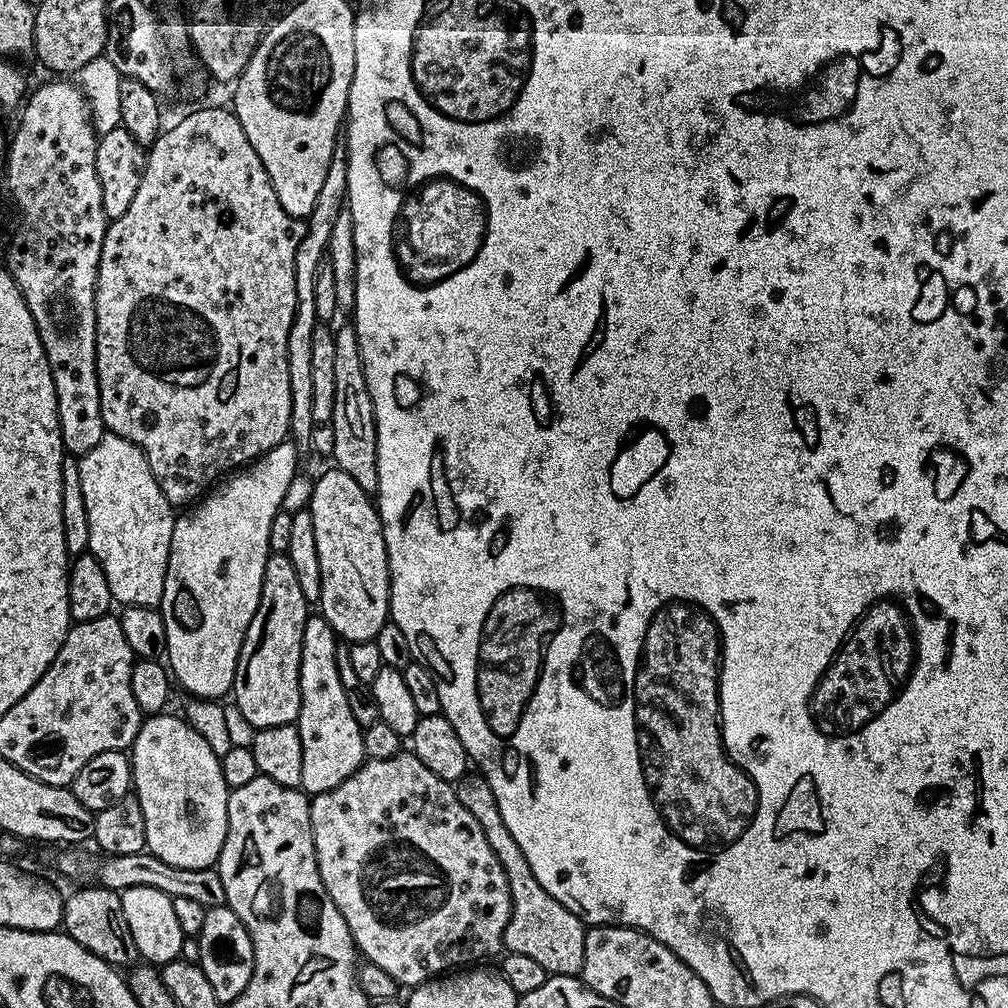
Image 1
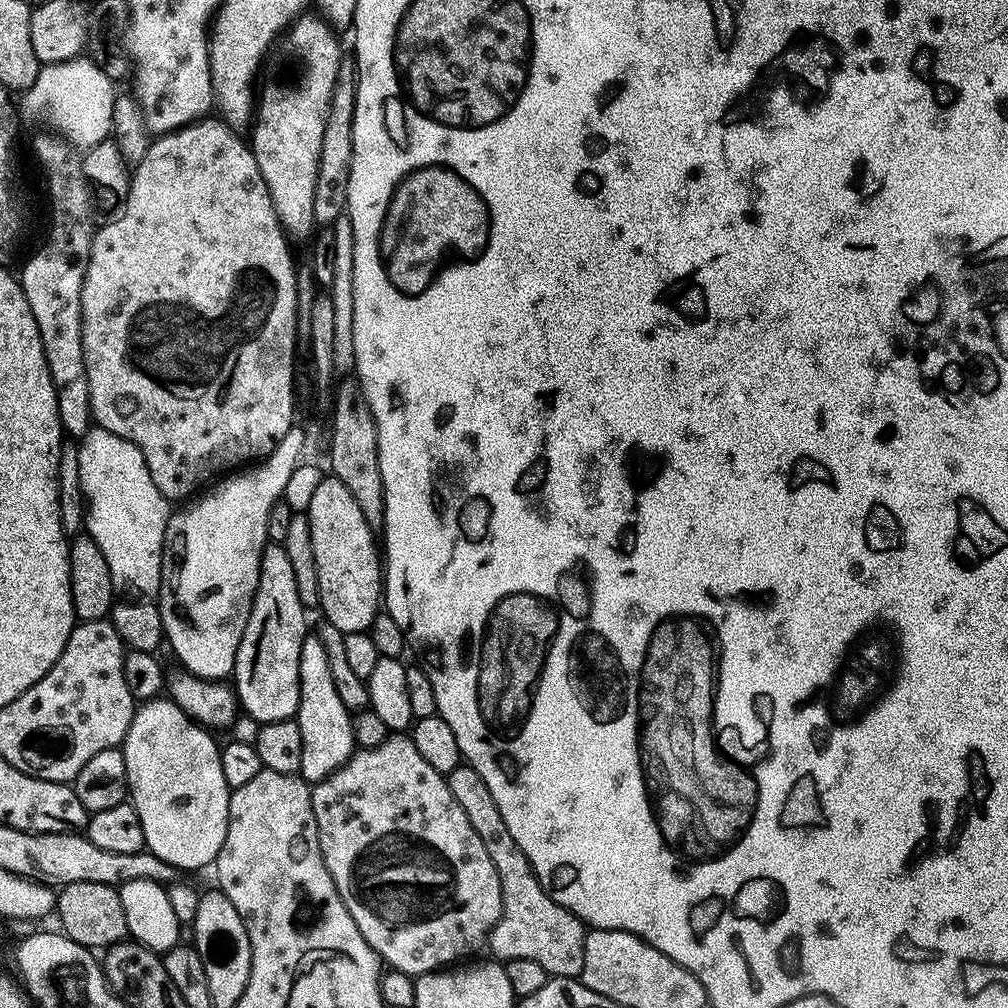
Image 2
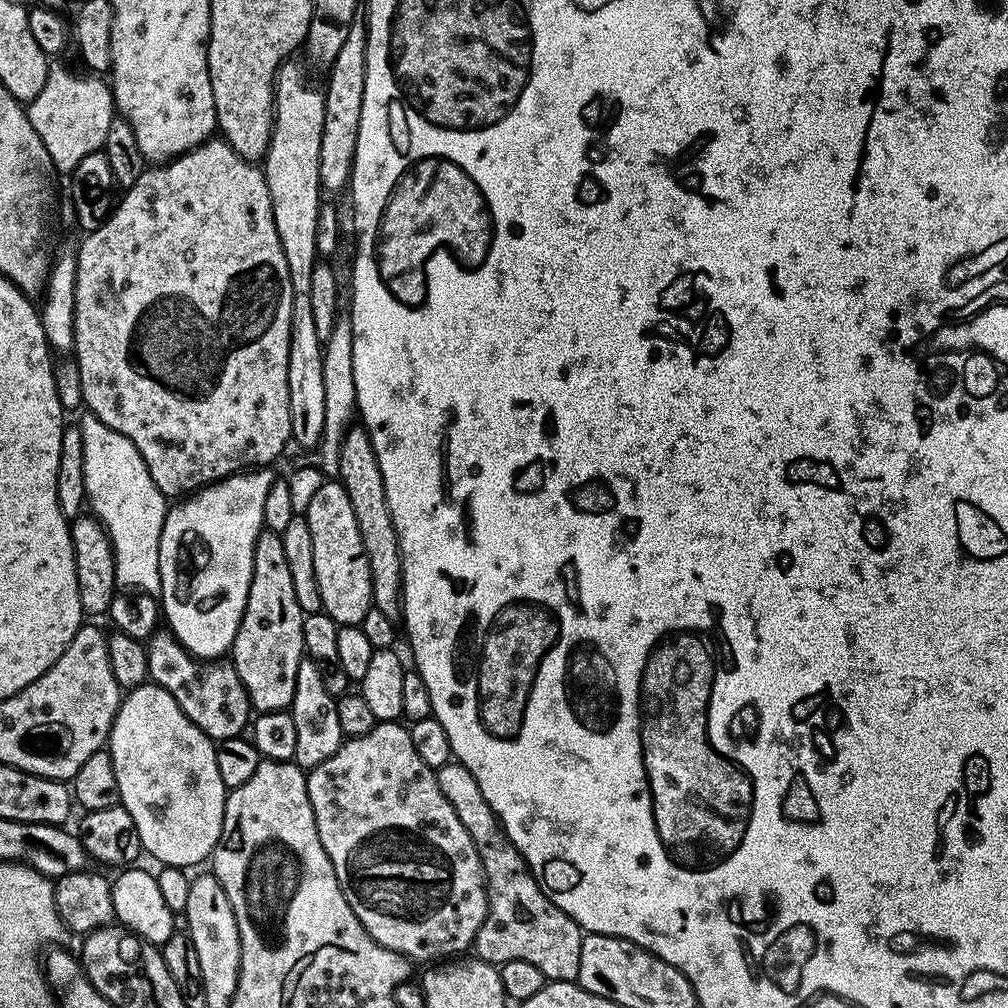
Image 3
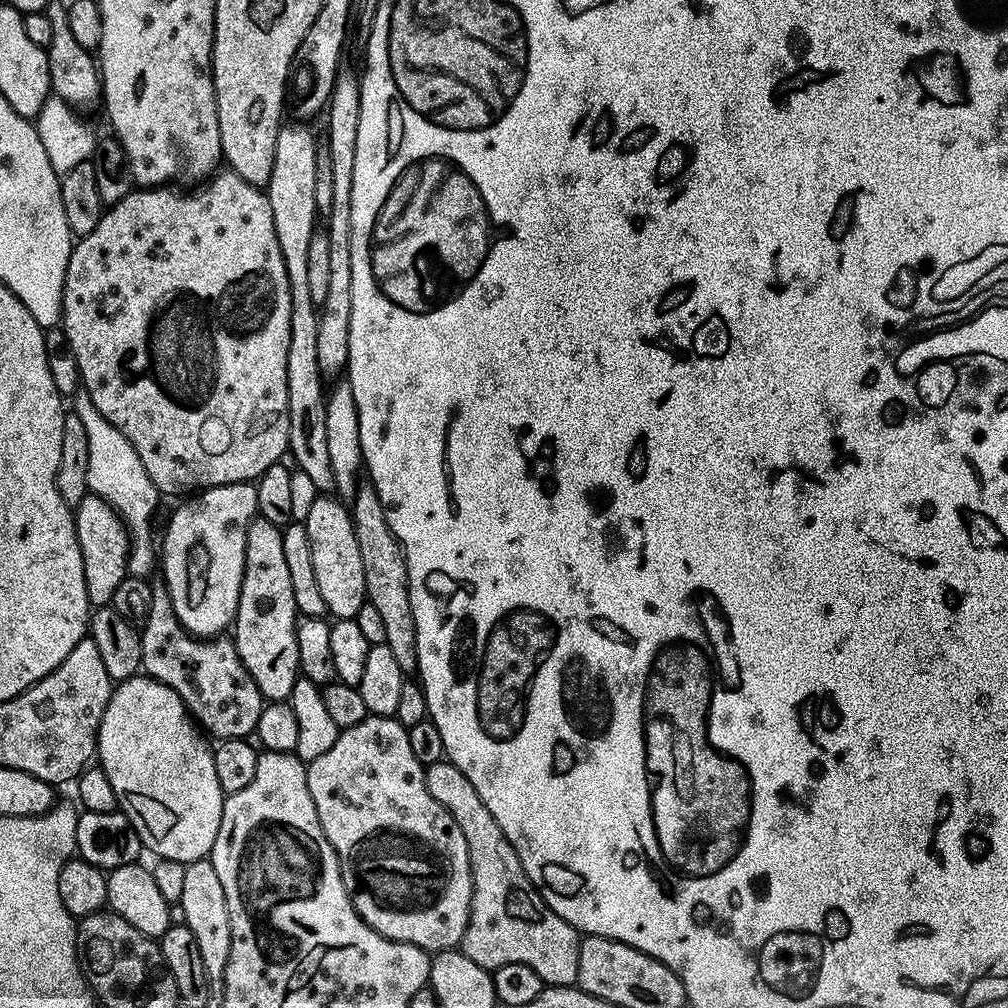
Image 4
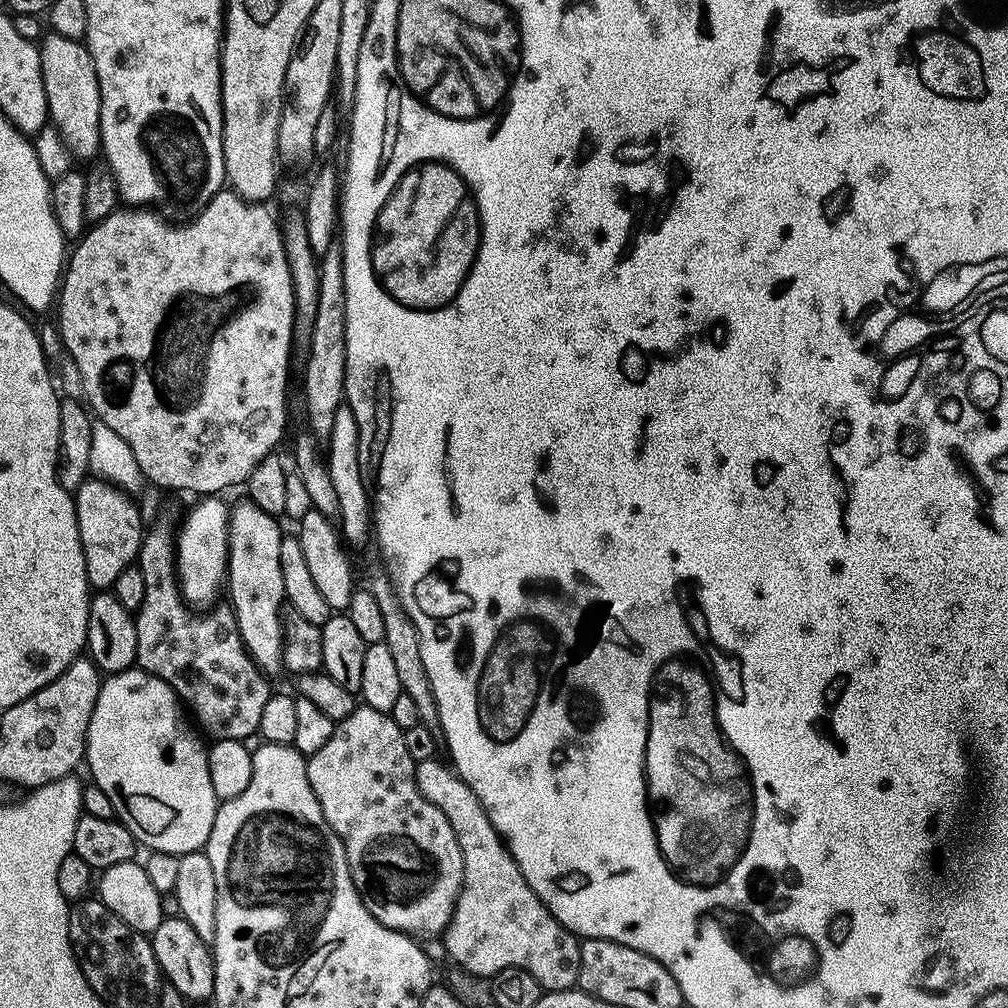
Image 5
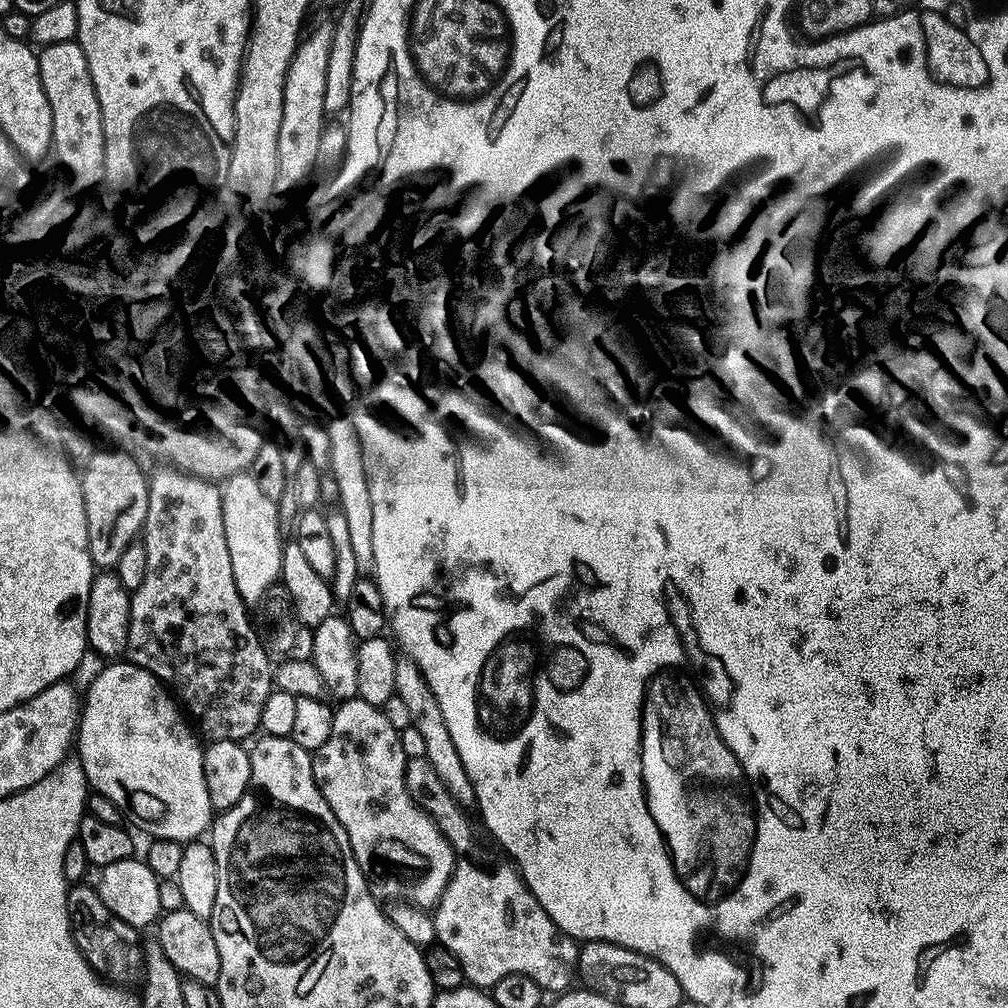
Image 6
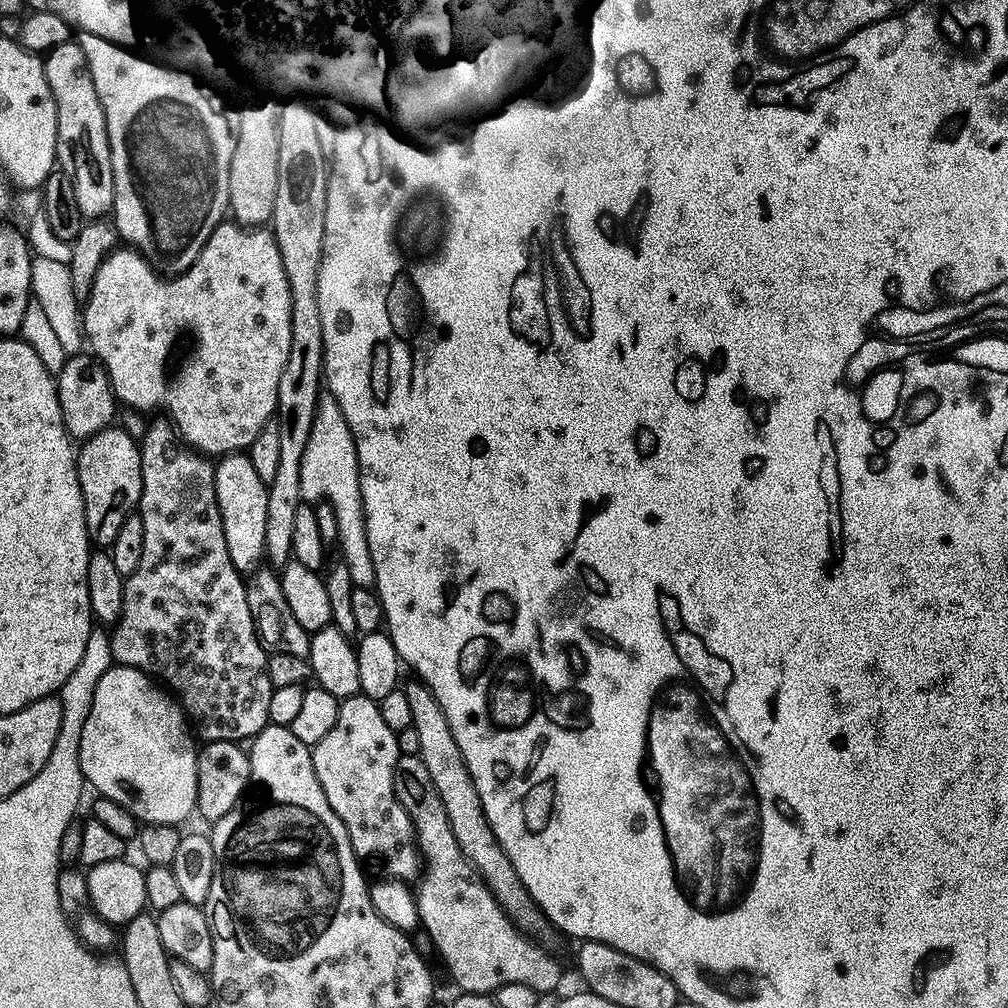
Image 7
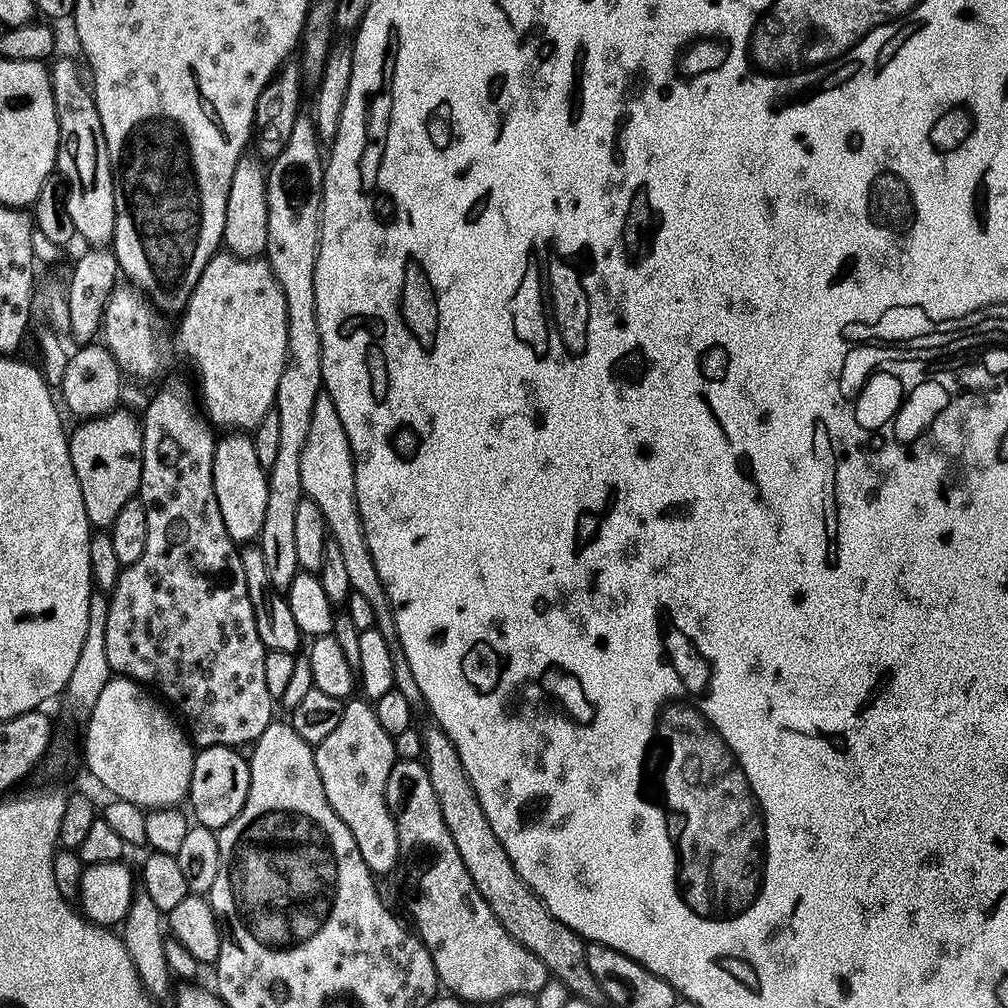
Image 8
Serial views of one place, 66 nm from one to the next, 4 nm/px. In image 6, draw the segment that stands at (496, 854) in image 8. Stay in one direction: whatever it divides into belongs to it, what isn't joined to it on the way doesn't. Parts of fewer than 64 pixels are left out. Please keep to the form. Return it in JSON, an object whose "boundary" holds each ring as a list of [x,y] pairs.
{"boundary":[[[400,654],[396,657],[394,690],[396,696],[402,698],[404,704],[410,709],[410,722],[414,726],[414,730],[422,733],[422,739],[426,745],[424,756],[430,762],[430,766],[434,766],[438,778],[442,779],[451,796],[461,804],[461,807],[471,807],[476,800],[473,783],[466,774],[466,766],[462,766],[462,757],[458,755],[458,746],[454,746],[454,738],[450,738],[446,718],[442,718],[442,706],[438,706],[438,698],[434,694],[434,690],[430,690],[430,682],[426,682],[422,670],[407,654]]]}

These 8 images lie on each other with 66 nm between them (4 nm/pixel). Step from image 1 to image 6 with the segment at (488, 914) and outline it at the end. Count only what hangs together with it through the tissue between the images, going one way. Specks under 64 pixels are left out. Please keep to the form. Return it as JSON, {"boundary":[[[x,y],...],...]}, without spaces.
{"boundary":[[[359,698],[342,700],[335,705],[332,713],[330,738],[326,738],[326,742],[322,742],[320,749],[313,755],[312,773],[322,798],[342,826],[352,857],[364,871],[364,879],[368,881],[368,887],[373,893],[381,901],[405,900],[408,904],[432,910],[440,901],[448,879],[452,877],[458,856],[435,822],[410,798],[404,782],[408,759],[402,750],[400,731],[390,726],[383,707]]]}

